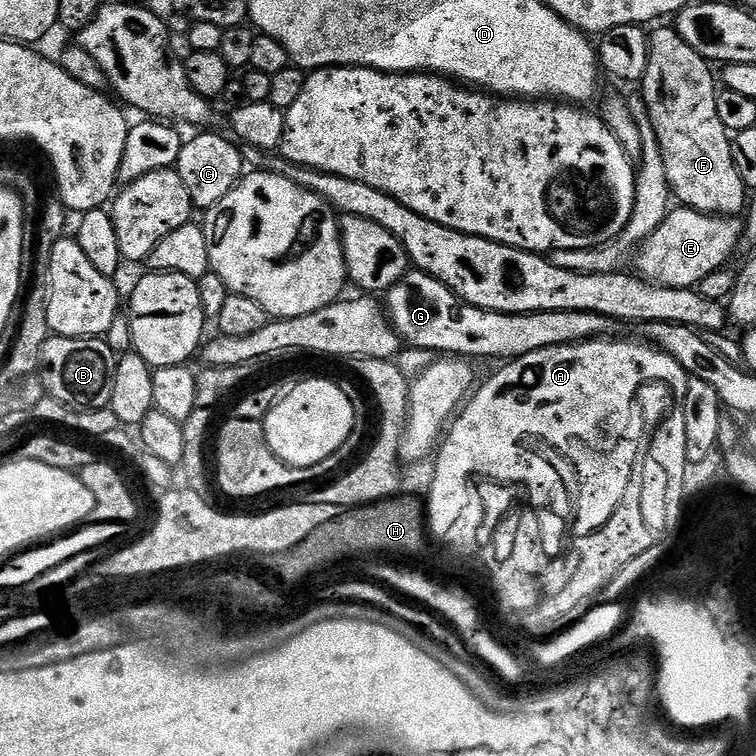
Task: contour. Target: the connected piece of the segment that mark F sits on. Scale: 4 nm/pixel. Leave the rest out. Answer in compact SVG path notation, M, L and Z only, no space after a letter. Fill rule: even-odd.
M657 27L655 29L657 32L653 31L650 36L651 56L642 81L642 87L644 87L642 99L648 108L648 117L652 119L656 141L659 142L664 155L666 178L671 195L675 199L677 196L680 199L677 201L683 207L704 212L707 216L739 217L749 203L747 200L750 192L745 188L738 174L738 166L734 166L732 136L718 119L718 102L716 101L718 80L717 77L716 80L712 77L713 65L704 60L702 54L698 54L689 44L682 42L675 27L659 28Z

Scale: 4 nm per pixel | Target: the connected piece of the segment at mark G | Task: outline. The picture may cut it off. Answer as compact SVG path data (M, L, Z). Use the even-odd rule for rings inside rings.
M419 270L409 271L407 276L403 276L401 280L394 285L394 287L386 294L386 307L389 311L389 316L392 319L392 324L396 327L396 333L401 338L401 341L409 349L419 350L427 352L429 354L451 354L456 358L473 358L472 356L489 356L492 360L500 360L496 362L507 362L509 360L515 360L518 356L525 356L530 354L534 350L542 350L543 348L549 348L550 346L562 346L563 344L581 344L584 340L594 340L597 338L608 338L613 335L612 332L615 328L618 328L617 321L612 320L608 316L602 314L594 314L593 312L527 312L526 314L514 314L511 316L509 312L491 312L490 310L482 310L481 308L475 308L466 303L465 300L458 299L449 288L442 282L438 282L433 276L426 275L425 272Z

